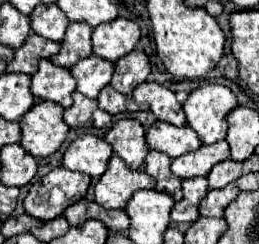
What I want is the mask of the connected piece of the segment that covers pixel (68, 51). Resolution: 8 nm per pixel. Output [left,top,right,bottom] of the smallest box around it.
[50,21,92,67]

